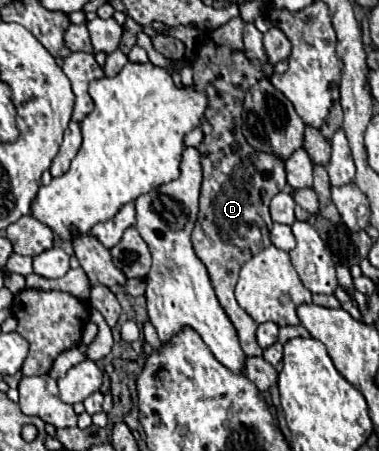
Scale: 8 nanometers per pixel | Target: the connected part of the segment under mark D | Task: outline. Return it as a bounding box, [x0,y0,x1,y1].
[191,18,285,356]

